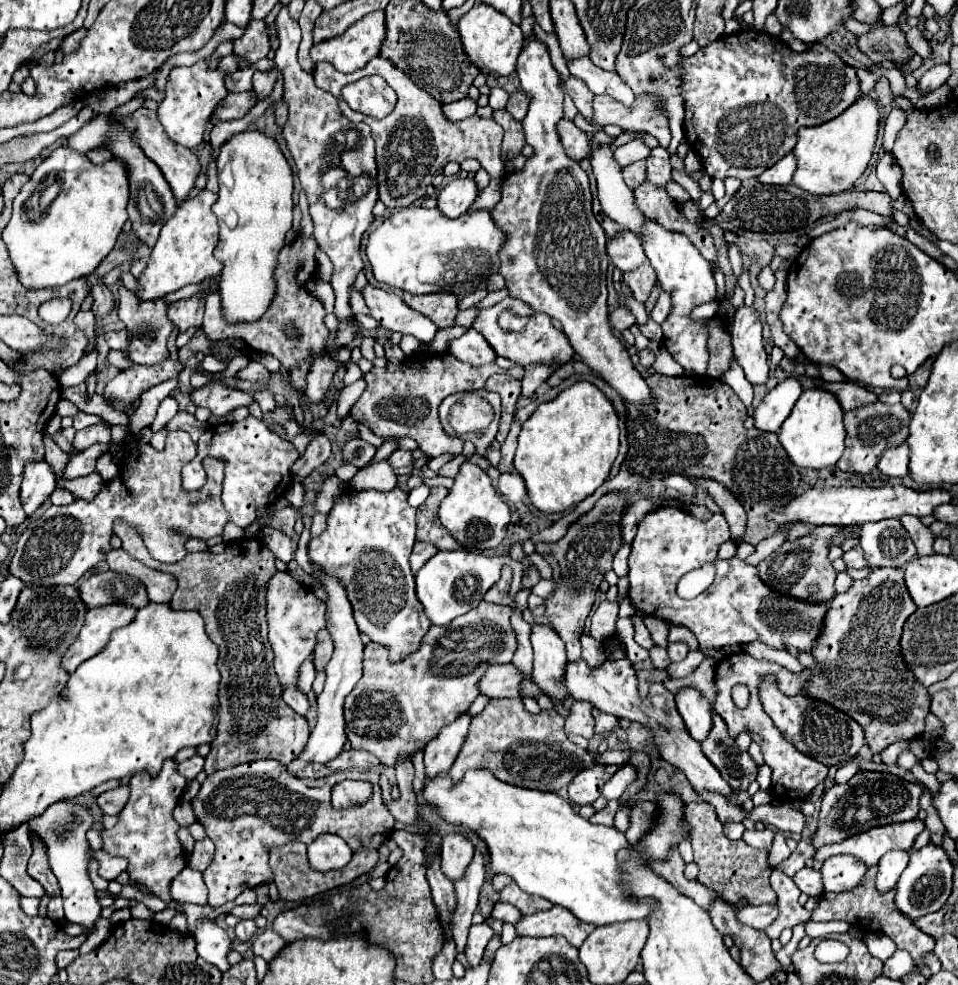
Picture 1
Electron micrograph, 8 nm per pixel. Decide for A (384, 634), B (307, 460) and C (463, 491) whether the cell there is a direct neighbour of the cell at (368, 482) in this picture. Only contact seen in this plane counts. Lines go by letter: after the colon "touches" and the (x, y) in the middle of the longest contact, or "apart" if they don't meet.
A: touches (371, 489)
B: apart
C: apart

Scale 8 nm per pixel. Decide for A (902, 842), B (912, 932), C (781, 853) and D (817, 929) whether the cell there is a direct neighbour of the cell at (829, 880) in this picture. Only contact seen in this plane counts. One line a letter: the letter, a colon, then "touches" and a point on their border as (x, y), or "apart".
A: touches (848, 854)
B: touches (848, 890)
C: apart
D: apart

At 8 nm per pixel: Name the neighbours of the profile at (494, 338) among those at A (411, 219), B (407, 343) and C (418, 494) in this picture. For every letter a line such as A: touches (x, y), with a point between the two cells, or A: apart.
A: touches (474, 291)
B: apart
C: apart

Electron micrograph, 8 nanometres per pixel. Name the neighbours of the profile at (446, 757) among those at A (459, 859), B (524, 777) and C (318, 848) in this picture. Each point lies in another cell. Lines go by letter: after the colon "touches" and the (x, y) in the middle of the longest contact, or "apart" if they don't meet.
A: apart
B: touches (462, 745)
C: apart

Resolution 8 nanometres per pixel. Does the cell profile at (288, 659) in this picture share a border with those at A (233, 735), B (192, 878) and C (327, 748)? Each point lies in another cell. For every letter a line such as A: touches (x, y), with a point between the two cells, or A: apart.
A: touches (274, 653)
B: apart
C: touches (325, 614)

